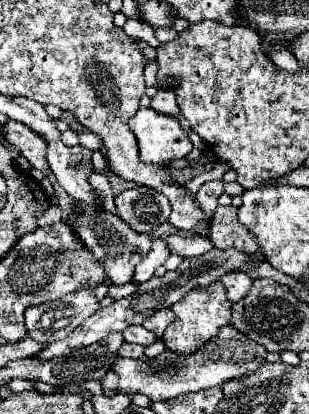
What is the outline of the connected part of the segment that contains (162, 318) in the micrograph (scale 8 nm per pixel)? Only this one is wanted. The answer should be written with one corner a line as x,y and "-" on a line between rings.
163,309
163,311
157,311
157,315
151,315
151,317
143,323
143,327
149,329
149,331
153,331
157,337
161,337
161,335
165,333
165,327
167,327
169,323
173,323
173,321
175,321
175,313
173,313
171,309

